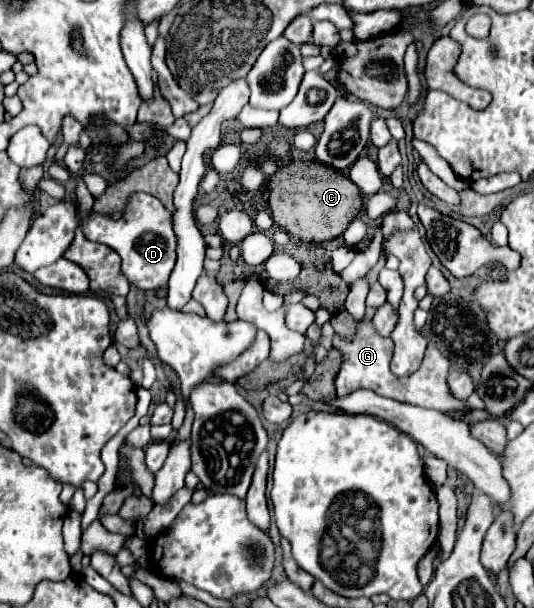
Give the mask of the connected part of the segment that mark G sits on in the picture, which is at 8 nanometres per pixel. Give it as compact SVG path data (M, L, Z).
M362 322L358 326L354 340L344 340L334 334L334 348L342 350L342 354L344 354L344 362L342 362L340 372L336 376L336 394L348 394L348 392L354 392L356 388L368 388L380 396L394 398L394 400L408 402L408 404L416 404L422 408L434 408L440 412L464 408L464 402L452 398L448 392L446 376L450 370L450 362L434 346L428 346L420 370L416 370L412 376L406 376L406 378L398 378L390 372L390 358L392 358L392 350L394 350L392 338L378 336L372 328L372 322Z

